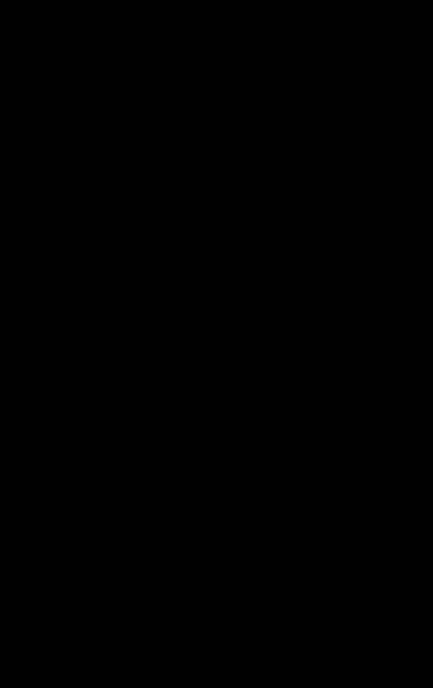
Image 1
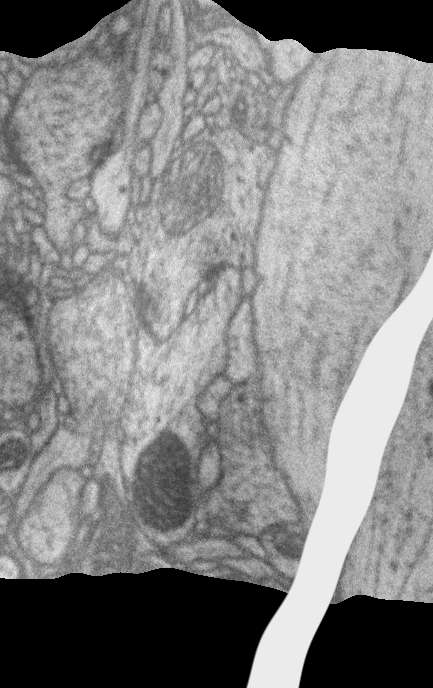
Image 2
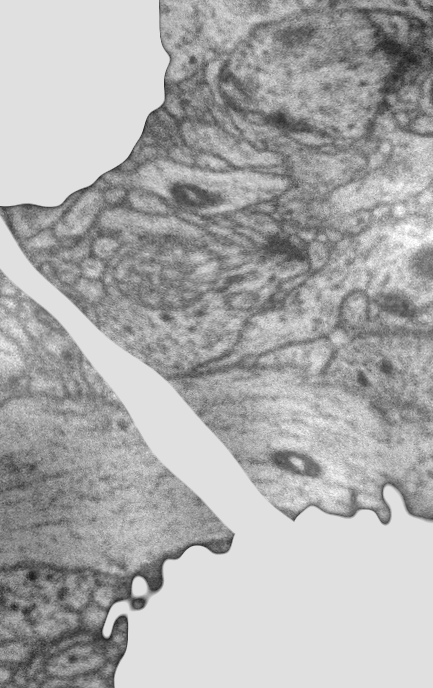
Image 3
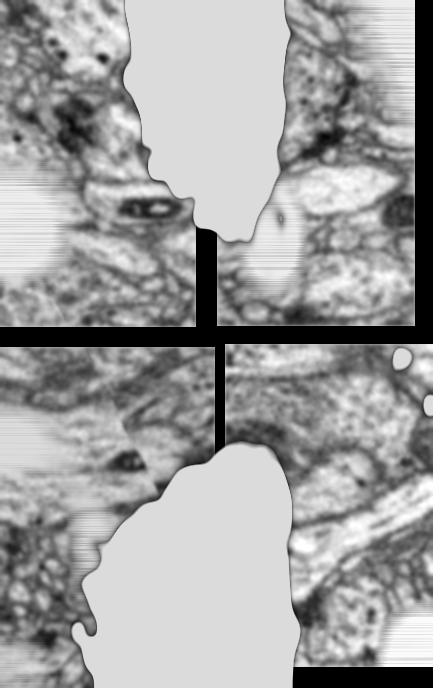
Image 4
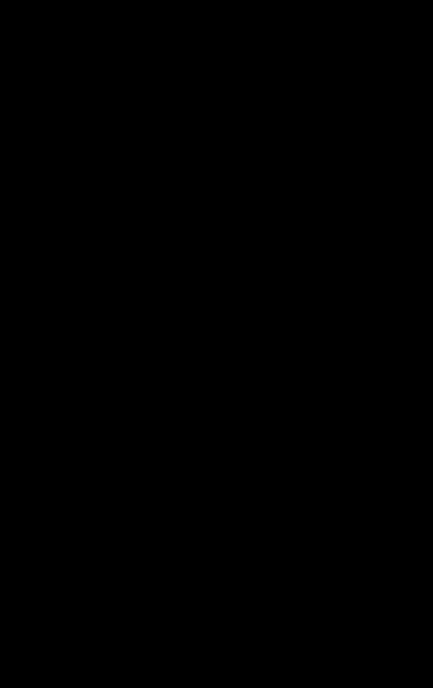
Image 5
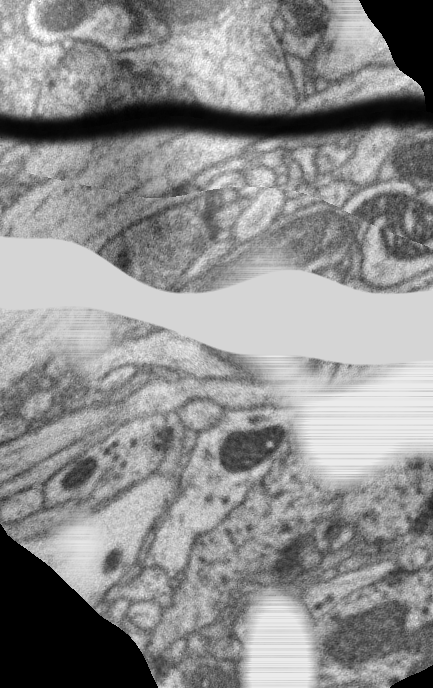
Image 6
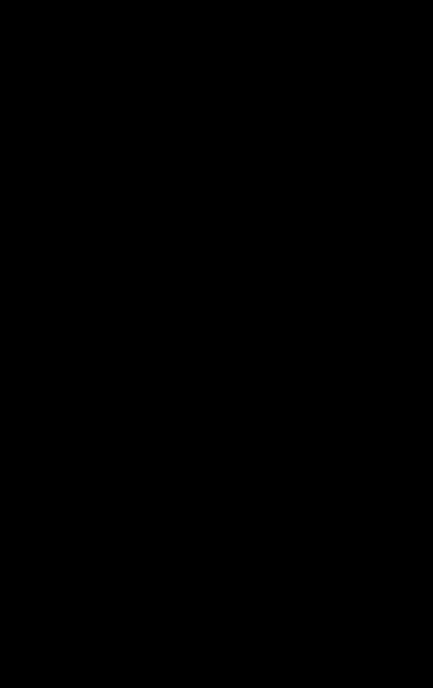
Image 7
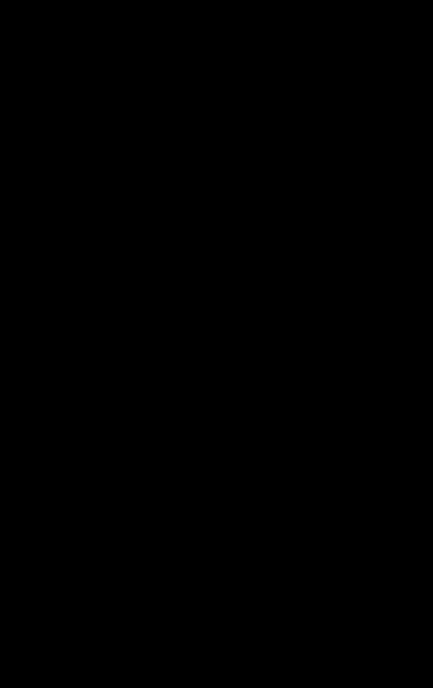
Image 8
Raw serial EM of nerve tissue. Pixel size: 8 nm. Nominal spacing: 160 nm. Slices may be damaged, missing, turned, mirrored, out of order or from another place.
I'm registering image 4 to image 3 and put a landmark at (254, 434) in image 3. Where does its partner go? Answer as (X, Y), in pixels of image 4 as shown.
(158, 471)

